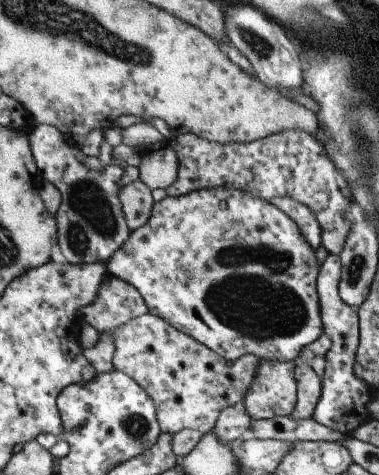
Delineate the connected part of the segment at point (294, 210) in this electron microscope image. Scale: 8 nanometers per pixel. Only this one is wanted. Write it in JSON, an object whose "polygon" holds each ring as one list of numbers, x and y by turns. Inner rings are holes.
{"polygon":[[276,197,268,202,288,215,296,223,306,242,316,250,321,242,321,234,313,212,305,204,298,203,297,200,288,197]]}

